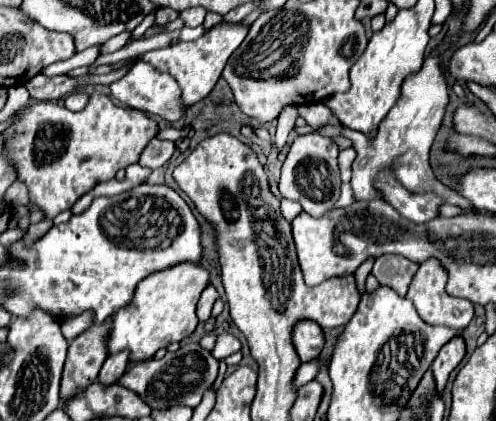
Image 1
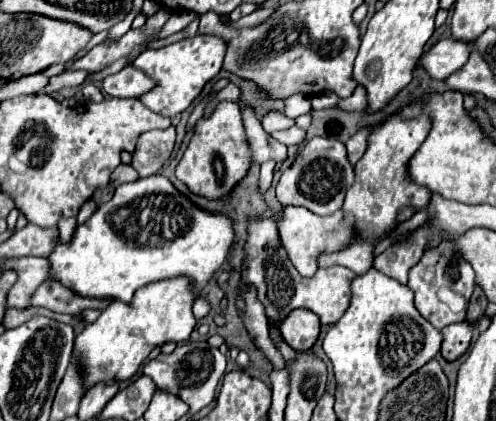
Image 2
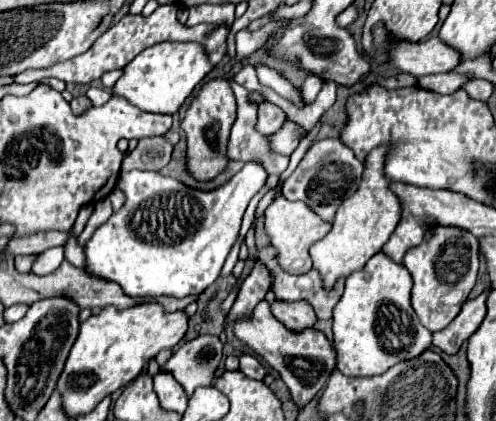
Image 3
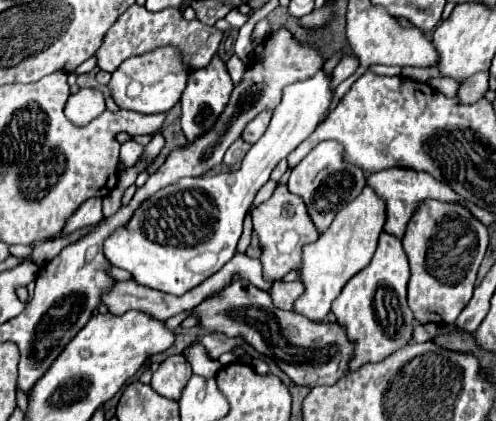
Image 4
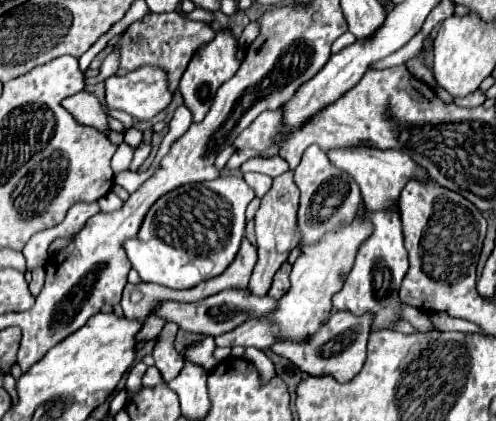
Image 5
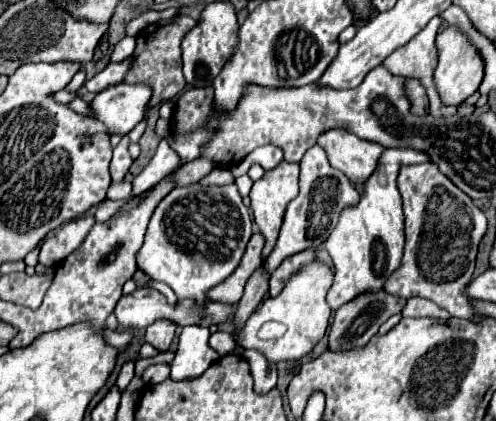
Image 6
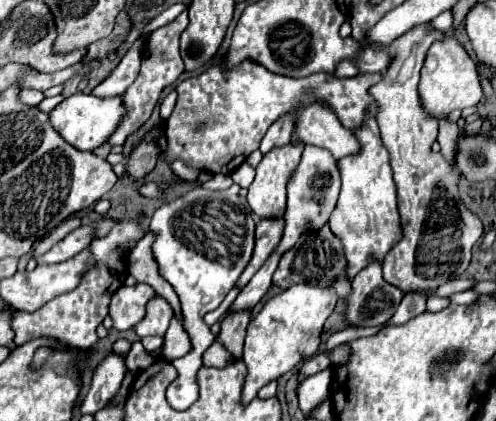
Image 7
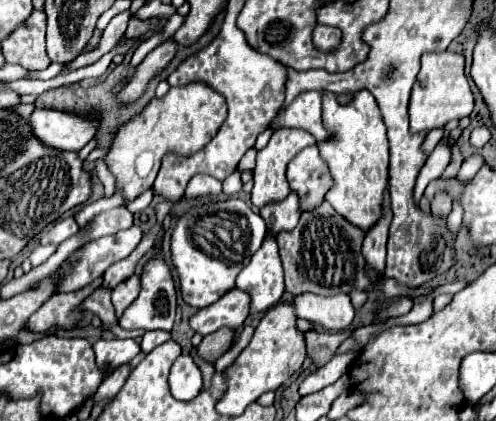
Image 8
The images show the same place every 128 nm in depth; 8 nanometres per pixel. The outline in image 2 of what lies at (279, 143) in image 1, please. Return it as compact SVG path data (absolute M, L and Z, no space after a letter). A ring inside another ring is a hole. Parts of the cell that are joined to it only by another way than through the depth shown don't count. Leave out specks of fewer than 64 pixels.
M296 92L296 94L288 96L286 98L286 106L284 106L284 114L288 118L296 118L300 114L306 114L310 110L310 100L312 98L306 96L306 94L302 94L302 92ZM274 162L262 164L262 168L260 168L260 184L258 184L260 192L266 192L270 188L270 184L272 184L272 170L274 170Z

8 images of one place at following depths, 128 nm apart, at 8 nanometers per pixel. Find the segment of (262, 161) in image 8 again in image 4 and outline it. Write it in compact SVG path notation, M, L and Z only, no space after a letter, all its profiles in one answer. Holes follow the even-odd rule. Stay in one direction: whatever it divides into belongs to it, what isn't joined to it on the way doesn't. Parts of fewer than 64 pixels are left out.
M278 184L274 194L266 202L262 202L260 206L254 208L252 222L254 222L254 232L258 234L260 248L262 248L260 262L262 262L262 276L266 282L280 280L292 268L300 268L302 246L308 242L314 242L318 238L318 232L316 232L312 220L308 220L304 202L300 200L300 196L290 194L286 184Z

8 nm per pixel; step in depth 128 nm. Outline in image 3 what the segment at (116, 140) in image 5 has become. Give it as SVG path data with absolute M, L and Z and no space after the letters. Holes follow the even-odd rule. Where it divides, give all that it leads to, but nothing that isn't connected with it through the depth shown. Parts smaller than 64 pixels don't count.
M78 96L78 98L74 98L74 100L70 102L70 106L72 106L72 112L74 112L76 116L80 116L80 114L84 114L86 110L92 108L92 102L90 102L88 96Z

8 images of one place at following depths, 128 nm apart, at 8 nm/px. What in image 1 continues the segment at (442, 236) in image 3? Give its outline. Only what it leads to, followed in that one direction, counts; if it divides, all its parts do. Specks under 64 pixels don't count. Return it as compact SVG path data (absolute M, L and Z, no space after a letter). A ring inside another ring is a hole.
M426 260L420 264L418 272L414 274L406 298L410 298L414 302L418 314L424 322L434 324L434 326L448 326L454 330L462 330L470 324L470 320L474 316L474 304L466 298L450 296L446 292L446 282L448 282L448 272L444 270L444 266L438 260Z

